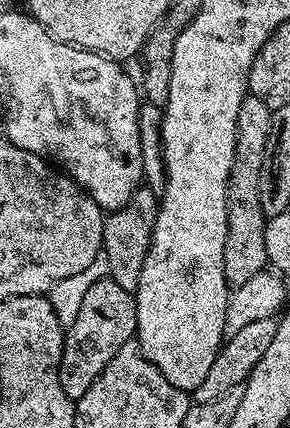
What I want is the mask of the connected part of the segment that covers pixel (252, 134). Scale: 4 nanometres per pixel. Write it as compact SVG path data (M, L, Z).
M247 94L240 105L240 117L236 117L236 153L232 161L232 173L228 177L228 237L224 241L224 277L231 288L244 285L267 266L264 249L264 227L267 215L260 209L260 169L264 169L264 149L268 145L268 133L272 133L272 109L260 101L260 97Z

